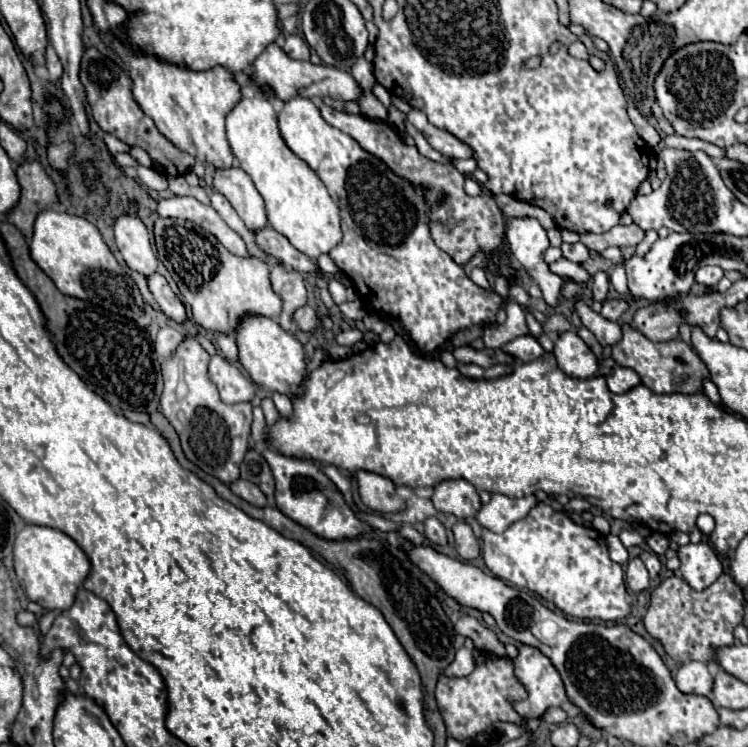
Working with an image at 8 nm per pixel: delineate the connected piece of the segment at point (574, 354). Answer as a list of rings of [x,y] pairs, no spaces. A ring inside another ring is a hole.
[[[576,330],[560,334],[554,342],[554,354],[562,372],[574,378],[592,378],[598,372],[598,360],[582,342]]]

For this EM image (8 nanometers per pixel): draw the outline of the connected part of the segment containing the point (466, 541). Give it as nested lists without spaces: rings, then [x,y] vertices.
[[[458,520],[458,522],[452,526],[452,532],[454,532],[454,540],[456,540],[456,550],[458,550],[458,554],[460,554],[464,560],[474,560],[474,558],[480,554],[480,544],[478,544],[472,528],[470,528],[464,520]]]

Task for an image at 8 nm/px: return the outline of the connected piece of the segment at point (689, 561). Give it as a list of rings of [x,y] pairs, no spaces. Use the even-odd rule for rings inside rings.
[[[690,542],[686,546],[680,546],[678,558],[680,558],[682,578],[694,590],[708,588],[722,574],[722,564],[716,552],[706,542],[698,542],[698,544]]]

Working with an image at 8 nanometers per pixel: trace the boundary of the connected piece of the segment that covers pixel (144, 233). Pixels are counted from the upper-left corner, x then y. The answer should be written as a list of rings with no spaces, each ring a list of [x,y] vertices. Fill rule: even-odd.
[[[120,216],[114,224],[114,238],[116,238],[116,246],[130,270],[134,270],[146,278],[156,272],[158,260],[152,252],[148,230],[140,222],[140,218]]]

